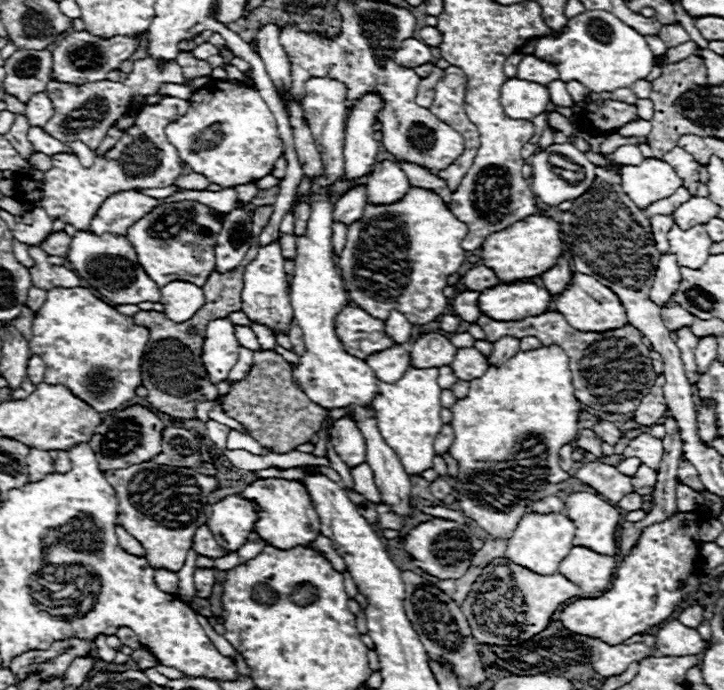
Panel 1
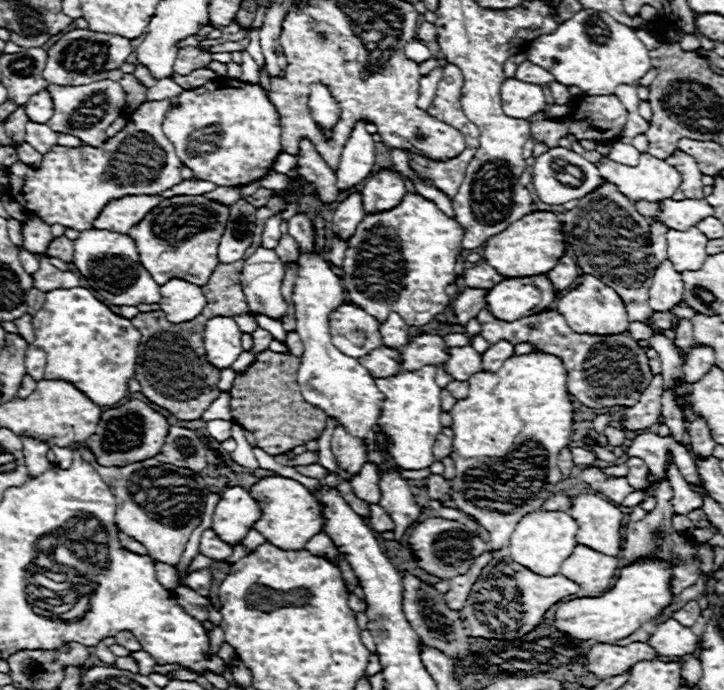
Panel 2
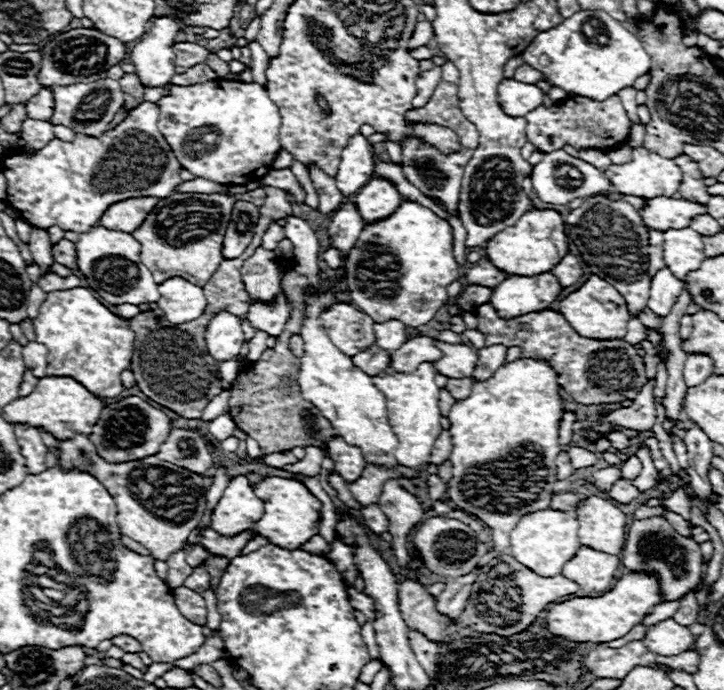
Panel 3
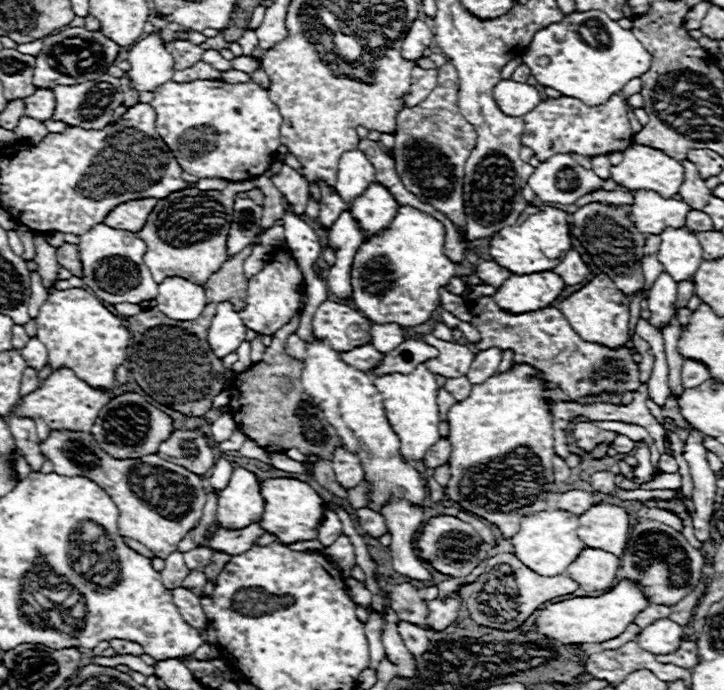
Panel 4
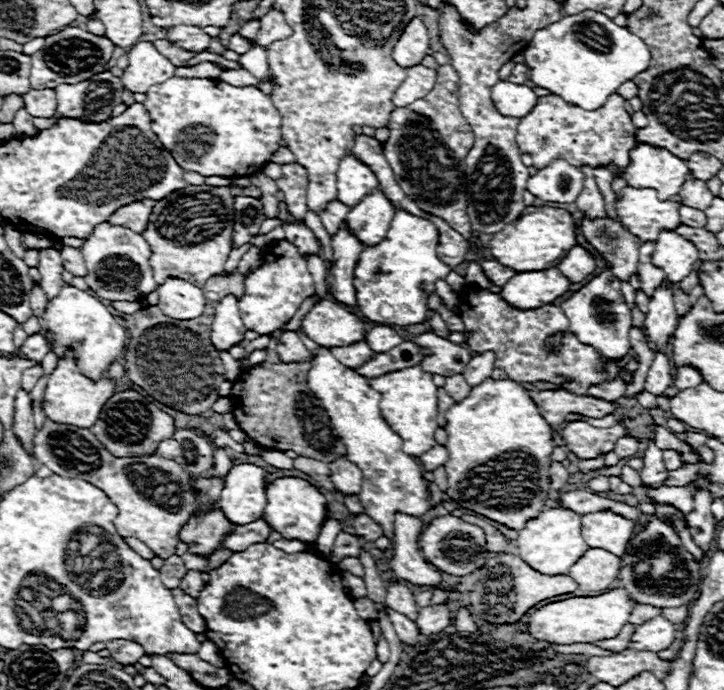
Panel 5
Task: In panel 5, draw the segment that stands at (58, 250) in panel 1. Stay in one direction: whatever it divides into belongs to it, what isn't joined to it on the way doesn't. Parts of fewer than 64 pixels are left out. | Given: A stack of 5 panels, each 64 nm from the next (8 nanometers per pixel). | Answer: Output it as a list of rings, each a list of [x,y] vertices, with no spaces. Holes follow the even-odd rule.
[[[64,246],[62,248],[62,262],[64,262],[64,268],[74,274],[74,276],[86,276],[86,266],[84,266],[84,258],[82,258],[82,252],[78,248],[70,248],[70,246]]]

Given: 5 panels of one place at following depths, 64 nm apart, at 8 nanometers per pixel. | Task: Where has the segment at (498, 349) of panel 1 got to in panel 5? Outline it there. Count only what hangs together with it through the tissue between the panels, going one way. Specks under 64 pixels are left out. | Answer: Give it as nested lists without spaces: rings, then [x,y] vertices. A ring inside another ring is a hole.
[[[476,354],[464,368],[462,376],[470,386],[482,384],[486,378],[490,378],[494,370],[494,354]]]

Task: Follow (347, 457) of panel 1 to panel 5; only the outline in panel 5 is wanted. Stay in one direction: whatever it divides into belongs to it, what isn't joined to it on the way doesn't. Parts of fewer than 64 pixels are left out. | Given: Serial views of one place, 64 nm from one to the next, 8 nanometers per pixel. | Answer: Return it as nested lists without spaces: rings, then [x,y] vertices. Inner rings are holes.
[[[338,458],[328,464],[332,470],[332,484],[342,496],[358,496],[362,484],[362,472],[346,458]]]

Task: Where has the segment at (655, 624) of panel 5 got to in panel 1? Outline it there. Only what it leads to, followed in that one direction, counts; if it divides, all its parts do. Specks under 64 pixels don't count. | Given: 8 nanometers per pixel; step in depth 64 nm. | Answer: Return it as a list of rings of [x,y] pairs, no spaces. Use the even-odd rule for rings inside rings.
[[[670,620],[660,626],[656,634],[656,650],[662,654],[678,656],[678,654],[700,654],[706,650],[706,640],[694,630],[678,620]]]

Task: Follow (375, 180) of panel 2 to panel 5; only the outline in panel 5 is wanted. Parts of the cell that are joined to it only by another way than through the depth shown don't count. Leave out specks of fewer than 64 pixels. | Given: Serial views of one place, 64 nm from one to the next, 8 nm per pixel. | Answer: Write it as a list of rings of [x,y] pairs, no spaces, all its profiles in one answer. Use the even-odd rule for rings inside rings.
[[[374,190],[358,202],[358,206],[350,208],[346,226],[364,246],[376,246],[382,238],[386,238],[394,212],[396,210],[390,200],[386,200],[380,190]]]

